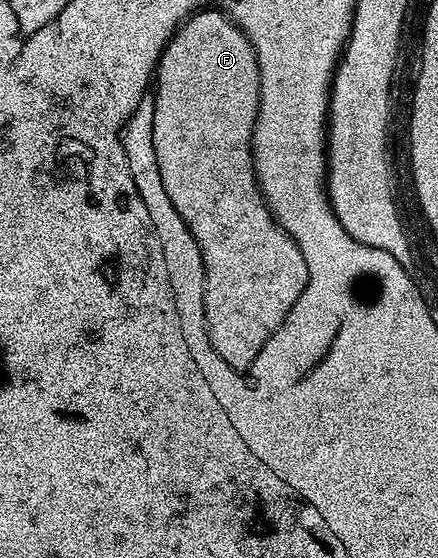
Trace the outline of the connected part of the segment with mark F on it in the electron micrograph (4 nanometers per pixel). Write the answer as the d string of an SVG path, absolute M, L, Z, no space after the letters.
M184 23L176 32L167 38L159 60L154 68L154 96L150 101L152 119L150 122L150 144L154 147L154 160L156 161L156 176L162 179L162 187L167 201L172 209L186 222L198 247L202 263L204 264L204 322L210 343L223 361L231 369L237 371L251 370L258 351L278 331L286 315L294 307L294 303L302 295L302 291L309 285L306 259L302 259L302 251L298 243L285 229L276 222L268 202L260 192L260 184L256 181L256 166L252 163L252 132L256 126L256 116L260 110L260 68L256 62L256 52L250 39L234 23L228 25L192 25Z

